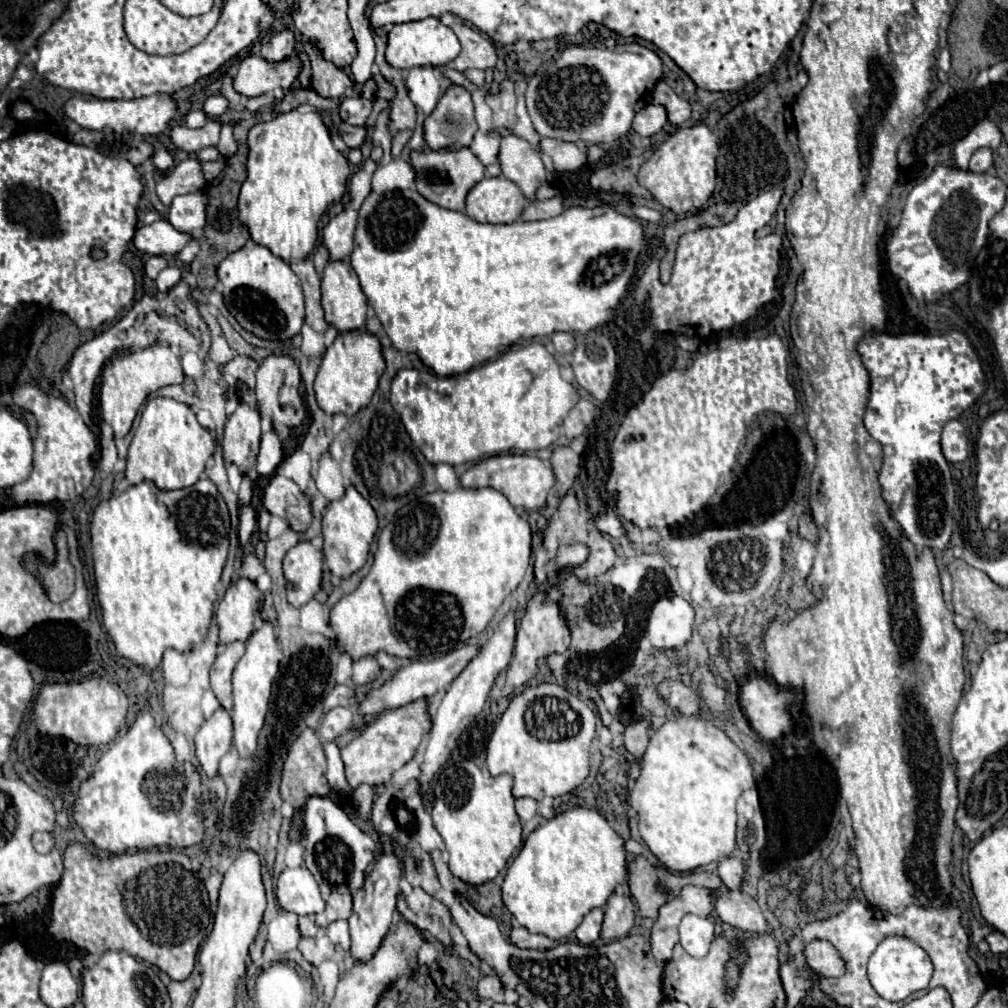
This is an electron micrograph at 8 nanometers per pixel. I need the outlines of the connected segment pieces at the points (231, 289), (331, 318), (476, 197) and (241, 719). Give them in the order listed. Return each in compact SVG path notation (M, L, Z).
M247 242L237 252L229 254L217 268L221 282L221 292L227 310L237 318L237 322L259 338L285 340L299 334L305 318L303 290L299 278L289 268L289 264L277 258L269 248Z
M335 260L325 266L321 292L327 322L331 322L339 332L355 330L365 324L367 296L363 294L349 262Z
M483 178L477 182L465 202L465 214L477 222L491 222L491 224L509 224L515 222L527 200L523 192L507 178Z
M265 622L263 628L259 628L247 642L247 650L243 658L237 662L233 670L233 707L230 710L233 728L233 746L237 748L241 758L249 758L257 750L257 738L265 722L267 706L269 706L269 696L271 696L271 684L279 673L279 660L281 660L281 650L275 642L273 626L271 622Z

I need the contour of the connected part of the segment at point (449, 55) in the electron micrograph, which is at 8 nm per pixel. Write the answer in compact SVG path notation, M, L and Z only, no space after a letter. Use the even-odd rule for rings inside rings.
M423 18L417 22L395 24L389 32L387 62L393 68L415 68L415 66L445 66L455 60L461 46L451 28L443 26L439 18Z

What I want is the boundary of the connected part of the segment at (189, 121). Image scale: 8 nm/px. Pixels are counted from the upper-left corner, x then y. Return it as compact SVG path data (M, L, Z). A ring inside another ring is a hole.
M193 110L193 112L189 112L187 118L185 118L185 124L187 124L189 128L201 128L205 122L207 122L207 116L205 116L201 110Z

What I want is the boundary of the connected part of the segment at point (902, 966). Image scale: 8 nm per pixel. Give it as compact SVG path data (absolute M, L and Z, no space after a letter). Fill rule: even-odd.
M887 936L877 950L873 952L871 960L869 960L869 980L873 984L873 988L879 992L879 996L883 996L885 1000L905 1000L909 996L913 996L919 990L925 990L929 986L933 974L933 962L927 956L927 952L923 948L919 948L919 944L915 944L913 940L909 940L907 936Z

